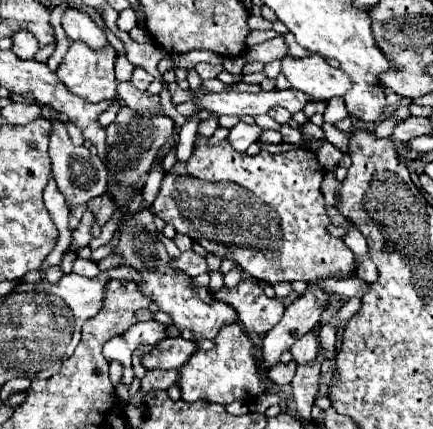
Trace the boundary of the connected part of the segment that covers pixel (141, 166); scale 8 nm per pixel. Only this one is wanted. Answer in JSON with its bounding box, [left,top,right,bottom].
[106,115,236,341]

